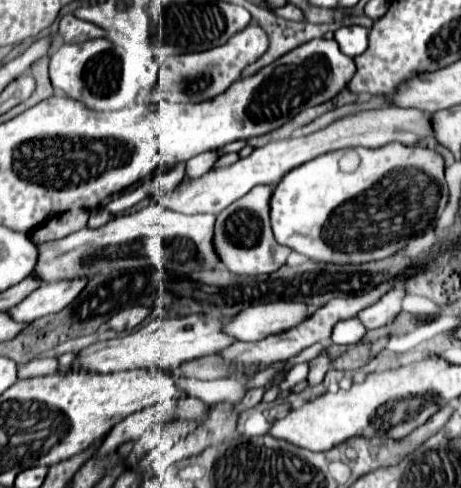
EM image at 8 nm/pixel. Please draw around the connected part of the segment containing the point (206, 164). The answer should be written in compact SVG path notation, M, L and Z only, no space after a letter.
M219 149L215 151L205 151L203 155L197 155L193 159L187 161L185 169L187 169L187 177L197 177L203 175L205 171L209 171L213 167L213 163L219 159Z

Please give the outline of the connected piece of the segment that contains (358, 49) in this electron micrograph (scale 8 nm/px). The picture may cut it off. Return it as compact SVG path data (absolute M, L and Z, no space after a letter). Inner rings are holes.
M351 25L351 27L339 27L337 31L337 43L339 43L339 49L349 55L349 57L355 57L355 55L361 55L365 49L367 49L367 29L361 27L361 25Z

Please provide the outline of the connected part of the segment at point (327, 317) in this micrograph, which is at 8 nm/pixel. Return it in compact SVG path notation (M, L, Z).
M373 287L373 291L369 291L369 295L357 295L357 297L345 297L345 299L333 299L329 301L325 307L317 309L307 321L303 321L301 325L277 333L277 335L269 335L257 343L233 343L231 347L223 349L221 355L225 355L225 359L233 359L233 363L245 363L245 371L249 371L249 367L265 367L273 361L281 361L281 359L289 359L295 357L297 353L301 353L303 349L307 349L313 343L319 341L327 341L331 337L331 331L335 327L335 323L343 321L343 319L351 319L355 317L361 309L377 303L377 299L381 299L381 295L385 295L385 291L391 291L391 287Z

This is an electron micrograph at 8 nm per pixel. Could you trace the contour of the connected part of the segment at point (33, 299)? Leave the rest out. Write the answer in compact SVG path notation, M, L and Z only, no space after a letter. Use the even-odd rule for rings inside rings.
M69 279L61 283L43 283L37 291L33 291L19 305L9 309L11 317L17 321L35 321L45 315L53 315L65 309L89 283L89 279Z

